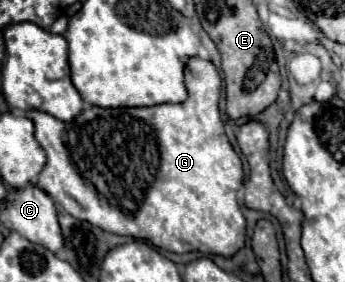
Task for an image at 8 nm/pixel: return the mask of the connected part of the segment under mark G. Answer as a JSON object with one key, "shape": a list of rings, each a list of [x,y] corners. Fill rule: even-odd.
{"shape":[[[191,57],[185,65],[185,87],[187,99],[183,103],[127,109],[85,107],[71,123],[53,119],[43,111],[29,111],[27,115],[35,123],[37,141],[47,155],[37,185],[73,217],[85,219],[103,231],[145,239],[165,251],[203,251],[231,257],[245,243],[245,217],[237,203],[243,167],[221,123],[219,71],[211,61]]]}

